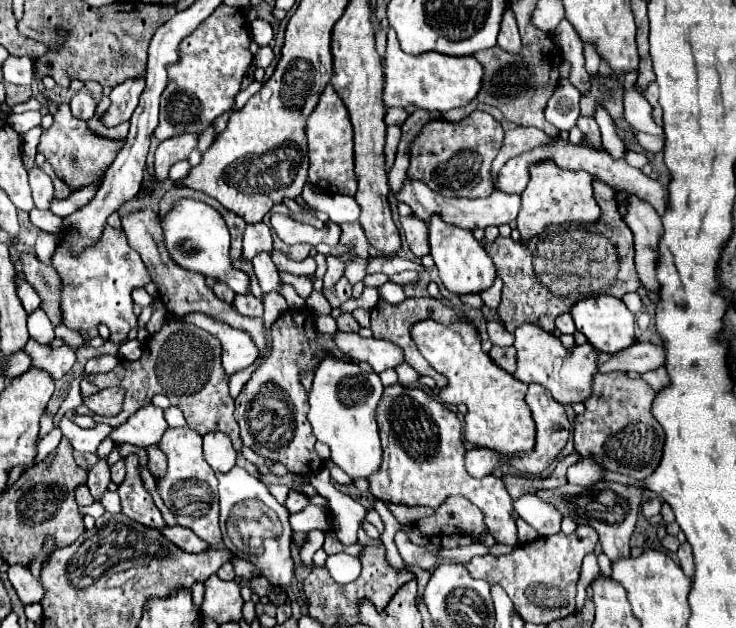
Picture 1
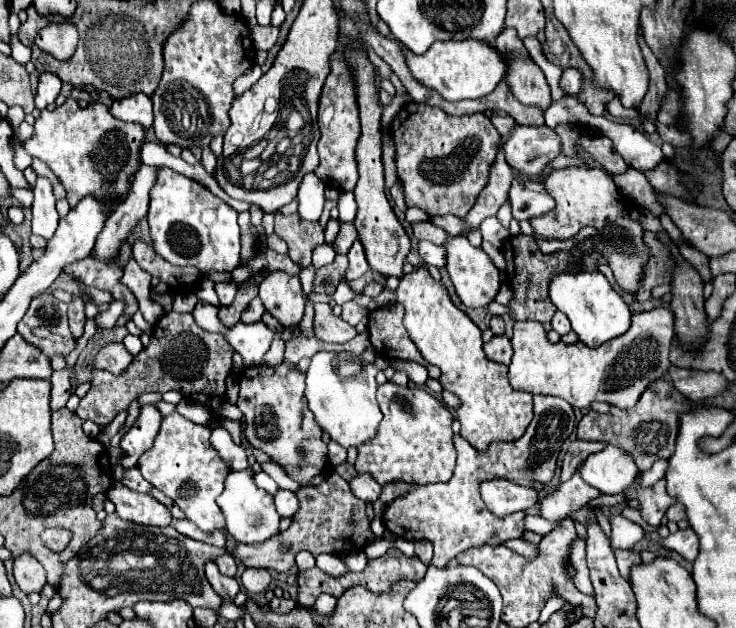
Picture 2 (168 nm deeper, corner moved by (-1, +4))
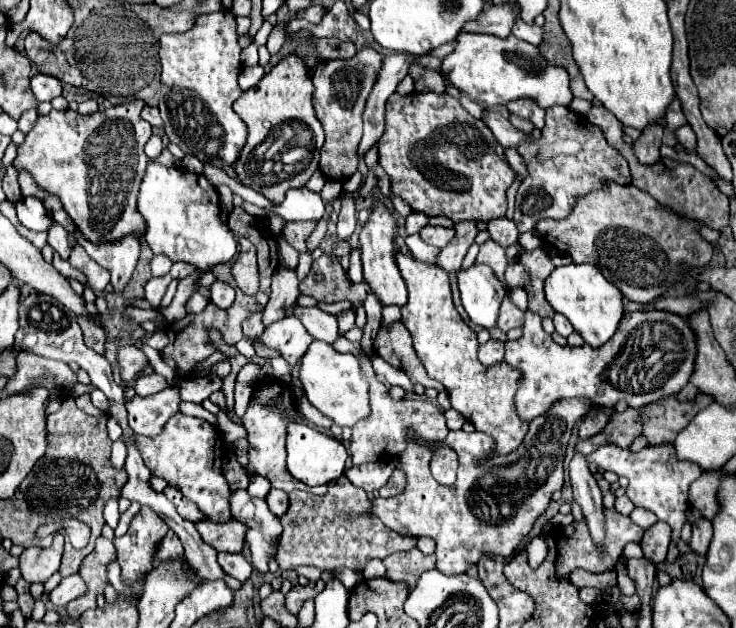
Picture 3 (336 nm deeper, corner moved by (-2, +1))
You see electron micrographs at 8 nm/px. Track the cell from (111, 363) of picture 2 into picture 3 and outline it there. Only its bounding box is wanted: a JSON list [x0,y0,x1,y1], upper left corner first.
[117,346,149,382]

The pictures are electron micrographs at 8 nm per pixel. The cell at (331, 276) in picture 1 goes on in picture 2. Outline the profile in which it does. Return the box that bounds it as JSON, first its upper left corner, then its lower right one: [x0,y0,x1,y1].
[332,223,358,255]

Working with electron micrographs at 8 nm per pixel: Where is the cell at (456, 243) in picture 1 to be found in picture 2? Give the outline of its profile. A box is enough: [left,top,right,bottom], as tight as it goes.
[444,235,500,307]

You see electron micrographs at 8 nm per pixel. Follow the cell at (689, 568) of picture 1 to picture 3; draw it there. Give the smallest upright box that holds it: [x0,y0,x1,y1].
[689,518,713,554]

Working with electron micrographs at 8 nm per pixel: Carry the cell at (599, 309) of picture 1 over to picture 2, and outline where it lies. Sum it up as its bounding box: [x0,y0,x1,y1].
[550,273,630,347]

